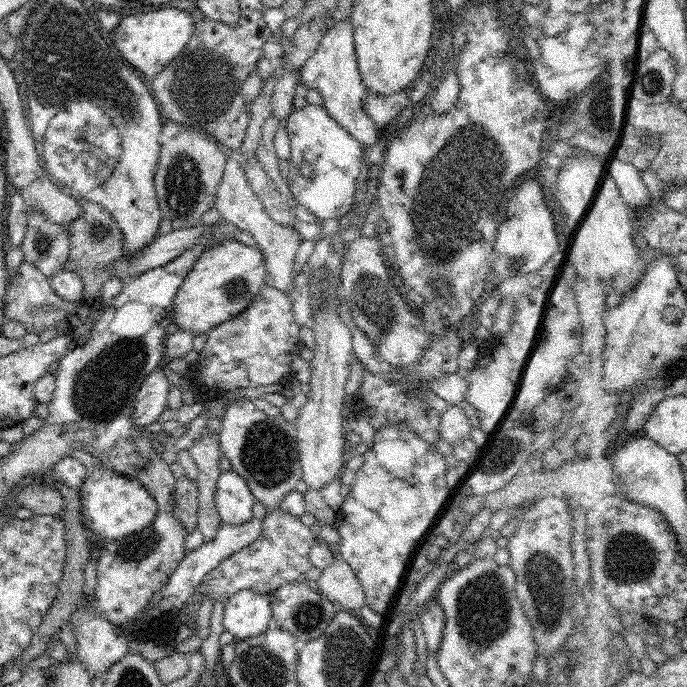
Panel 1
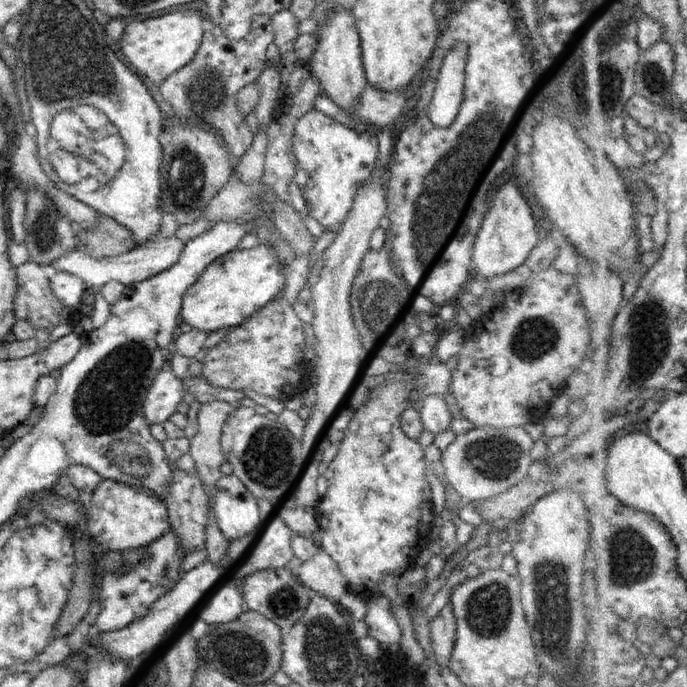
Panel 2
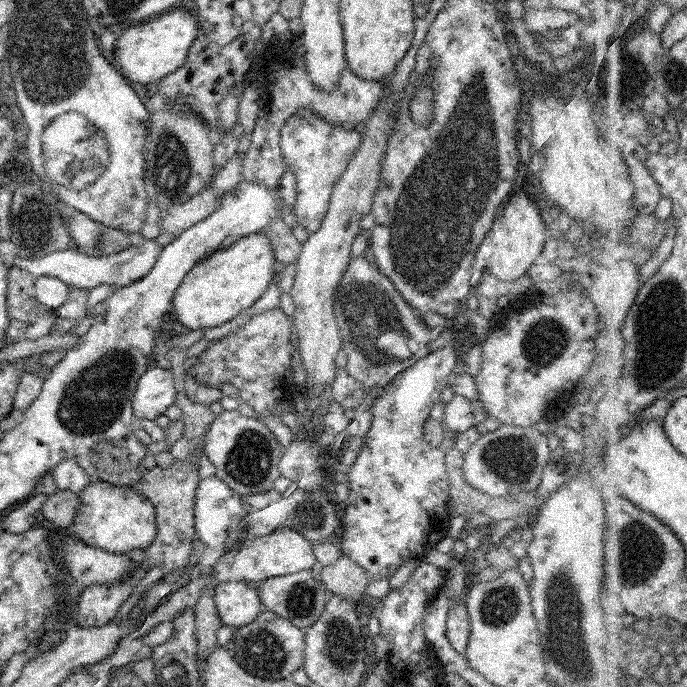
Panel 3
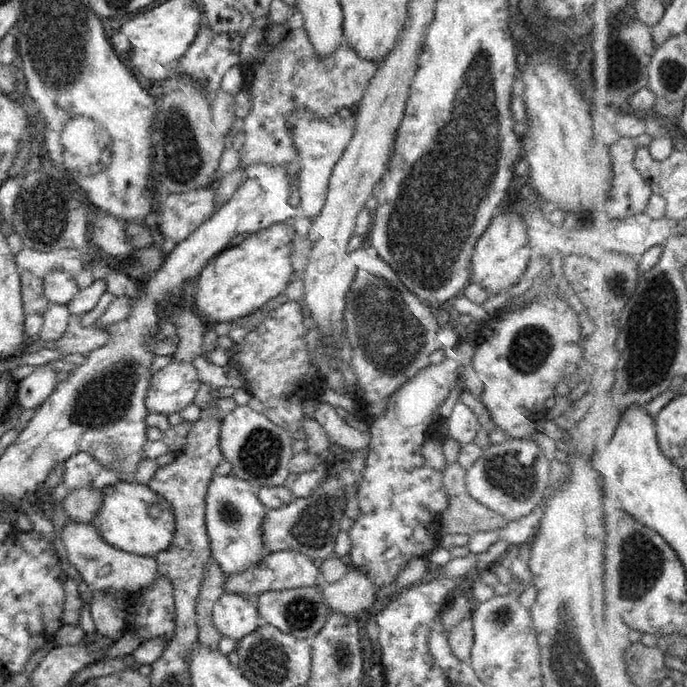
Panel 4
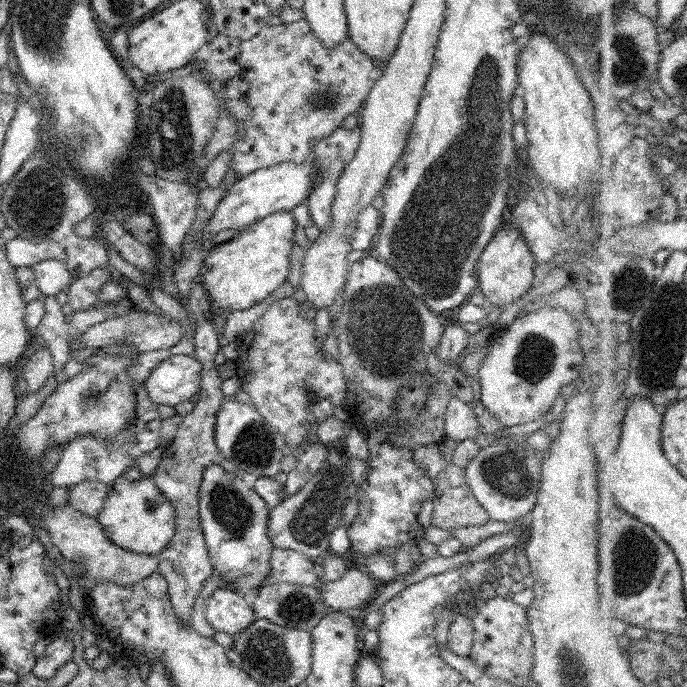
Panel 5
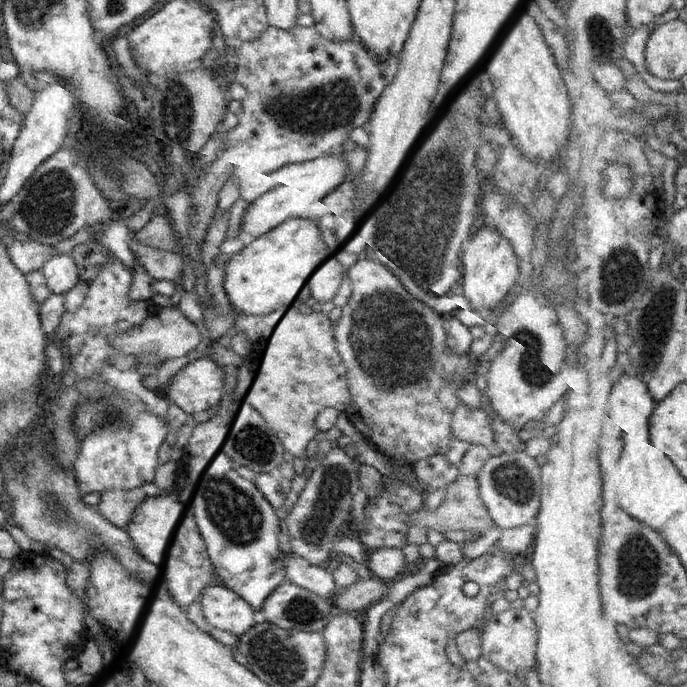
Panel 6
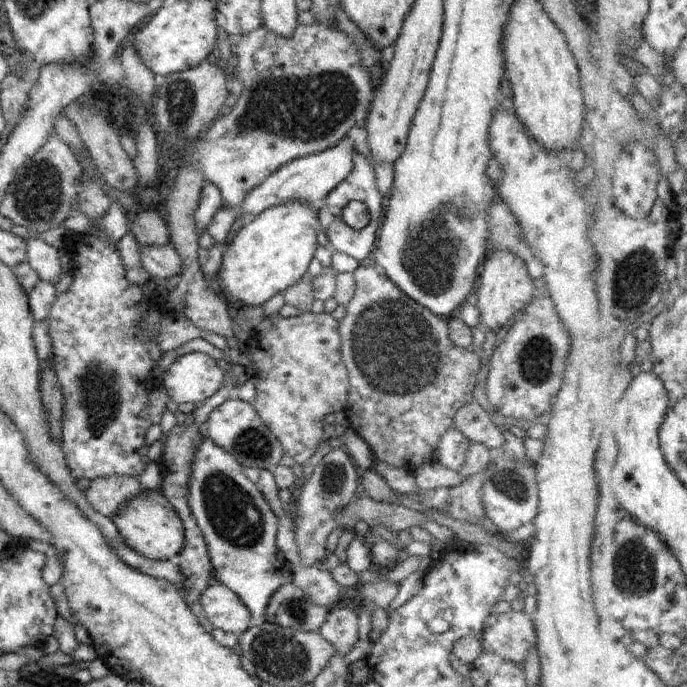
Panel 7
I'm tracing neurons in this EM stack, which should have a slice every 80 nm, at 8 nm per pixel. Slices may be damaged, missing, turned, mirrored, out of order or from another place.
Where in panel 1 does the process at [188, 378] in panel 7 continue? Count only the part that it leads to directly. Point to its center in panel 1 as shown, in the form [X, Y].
[149, 403]

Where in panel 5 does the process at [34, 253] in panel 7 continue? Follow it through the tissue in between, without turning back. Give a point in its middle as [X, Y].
[52, 277]

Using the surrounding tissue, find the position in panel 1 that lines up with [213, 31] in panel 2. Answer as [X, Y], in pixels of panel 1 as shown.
[209, 28]

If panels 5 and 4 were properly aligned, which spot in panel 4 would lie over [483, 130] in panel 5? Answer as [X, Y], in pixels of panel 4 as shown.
[477, 125]

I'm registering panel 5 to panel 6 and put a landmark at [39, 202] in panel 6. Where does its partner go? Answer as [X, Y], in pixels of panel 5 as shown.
[28, 196]

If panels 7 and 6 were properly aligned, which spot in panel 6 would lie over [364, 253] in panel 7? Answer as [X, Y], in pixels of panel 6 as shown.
[361, 251]

